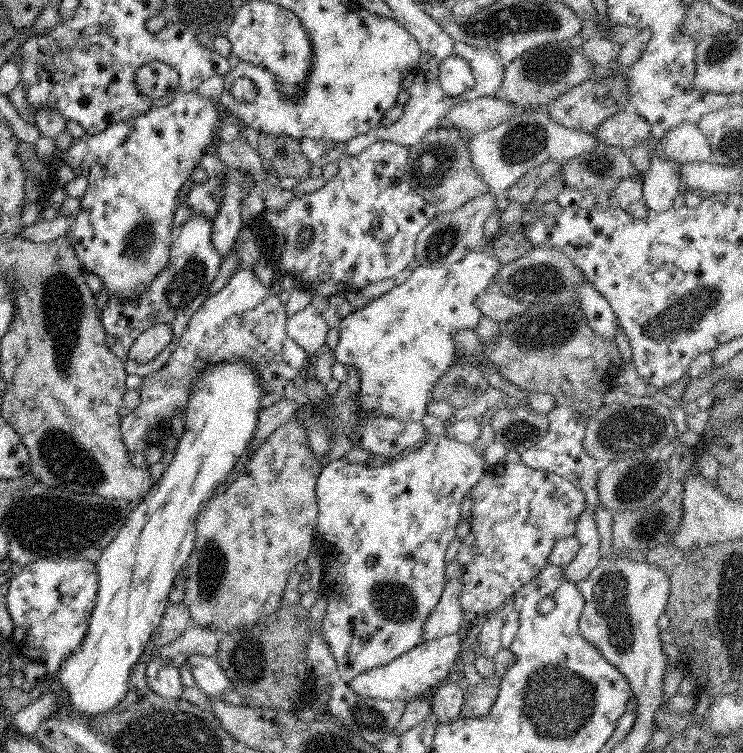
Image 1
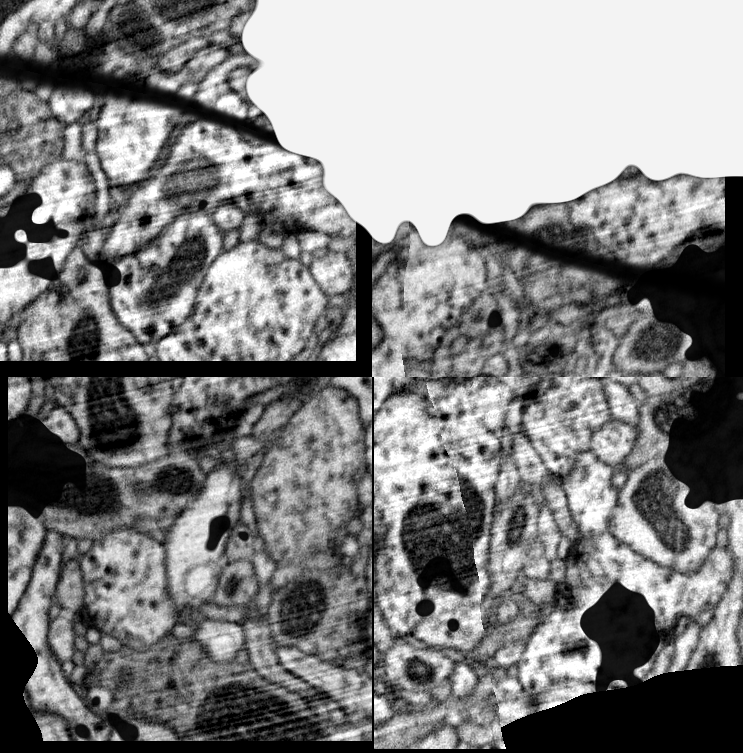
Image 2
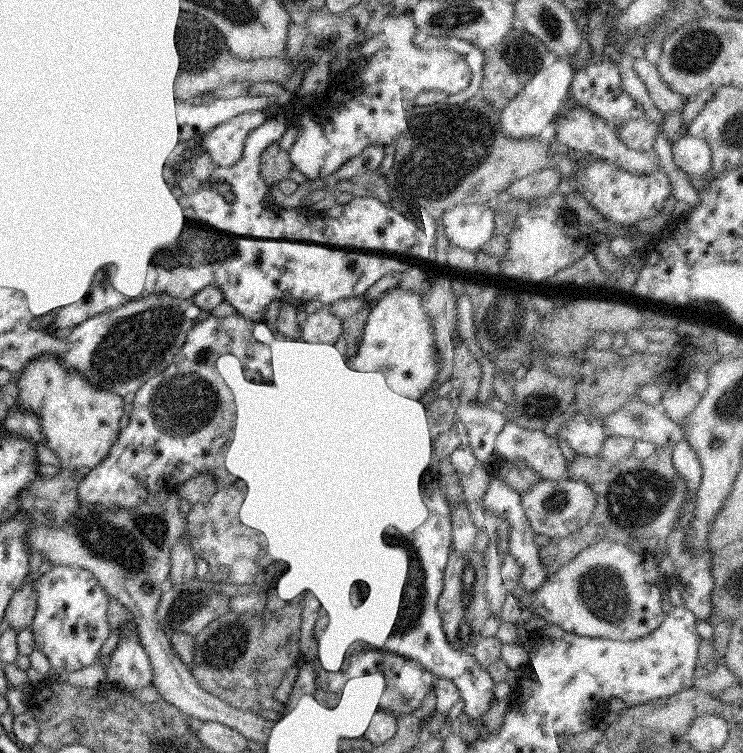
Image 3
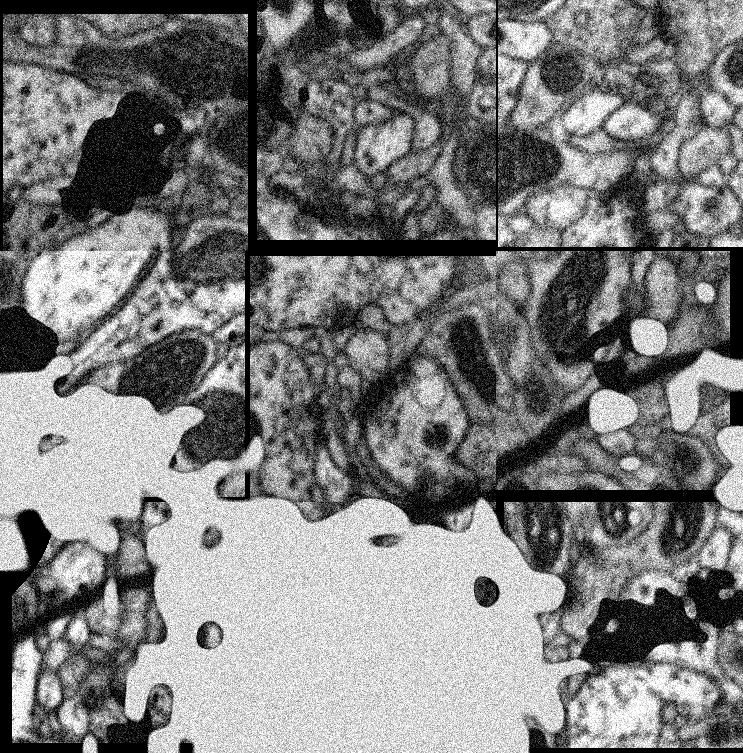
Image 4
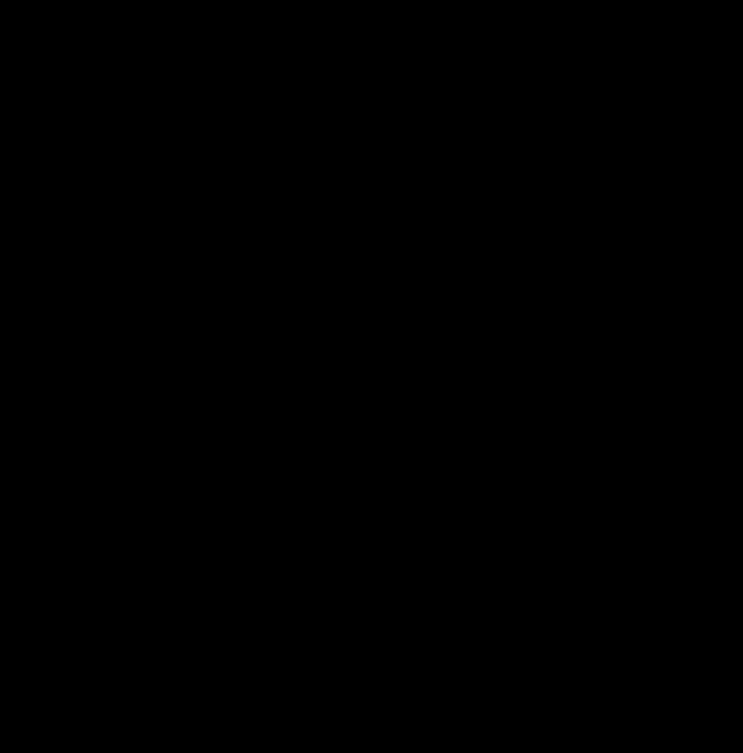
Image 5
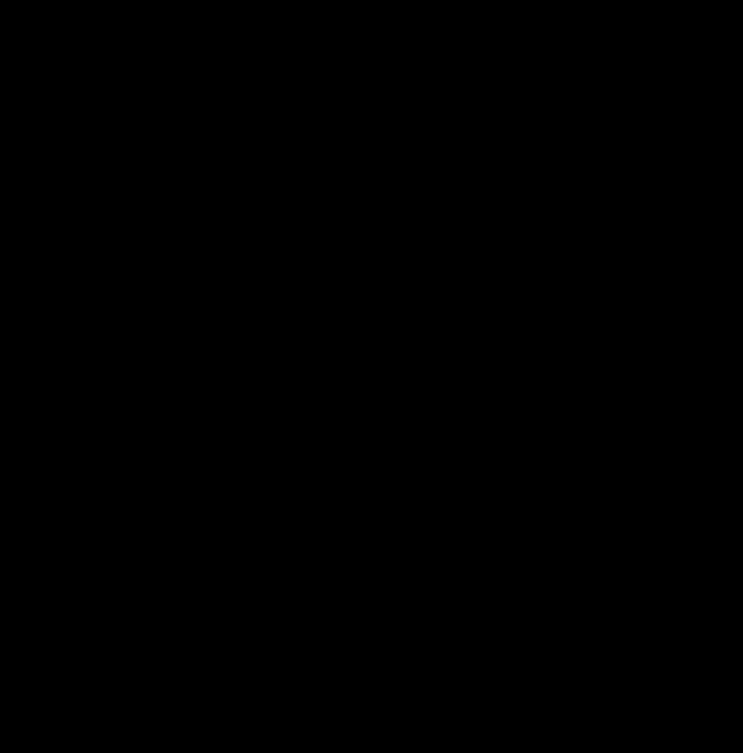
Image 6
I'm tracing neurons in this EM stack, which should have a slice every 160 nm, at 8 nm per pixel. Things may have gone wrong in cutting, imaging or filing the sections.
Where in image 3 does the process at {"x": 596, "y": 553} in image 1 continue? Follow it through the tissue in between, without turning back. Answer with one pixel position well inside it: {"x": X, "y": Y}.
{"x": 544, "y": 453}

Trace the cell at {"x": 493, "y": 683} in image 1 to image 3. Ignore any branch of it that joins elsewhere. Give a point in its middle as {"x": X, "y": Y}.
{"x": 133, "y": 743}

